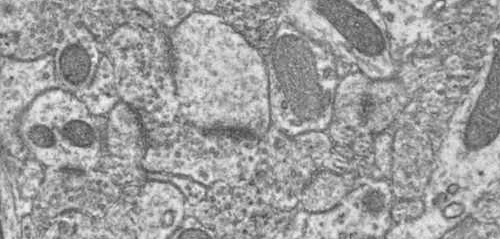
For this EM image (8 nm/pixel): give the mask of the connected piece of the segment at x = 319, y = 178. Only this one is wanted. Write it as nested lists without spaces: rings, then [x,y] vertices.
[[[319,169],[304,188],[301,194],[300,207],[309,212],[328,211],[338,205],[352,189],[371,180],[378,179],[373,179],[373,177],[361,177],[356,172],[337,174],[326,169]]]

